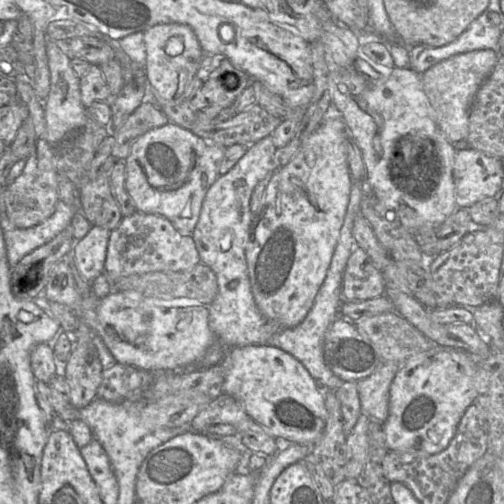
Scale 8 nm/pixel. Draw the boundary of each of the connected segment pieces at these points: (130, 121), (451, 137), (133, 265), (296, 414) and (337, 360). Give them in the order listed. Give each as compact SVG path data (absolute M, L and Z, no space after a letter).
M144 100L128 117L125 123L116 131L110 131L115 139L113 155L119 160L125 160L135 141L147 131L166 125L168 118L155 104L154 100Z
M491 49L457 54L421 74L423 90L435 112L437 123L450 142L467 138L469 114L476 93L493 71L499 56L499 52Z
M136 211L123 217L119 225L110 231L104 269L110 280L117 280L156 271L187 271L200 262L192 236L180 234L174 225L162 216Z
M250 344L229 348L221 364L225 367L223 392L235 398L270 435L311 447L319 440L327 419L325 397L318 382L292 354L269 344Z
M337 317L324 338L324 360L331 371L343 381L359 381L370 376L381 363L373 343L363 335L356 325L343 317Z

